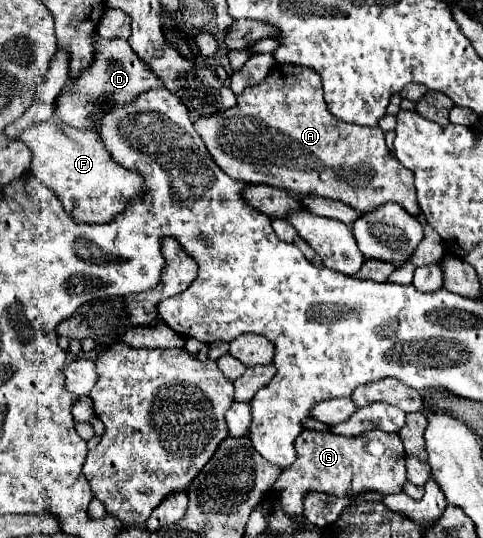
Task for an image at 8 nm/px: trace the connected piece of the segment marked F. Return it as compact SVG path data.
M55 116L49 122L39 122L23 130L17 140L29 146L33 154L31 172L57 194L65 210L87 224L111 222L129 204L131 196L143 190L143 178L135 170L127 170L113 162L103 142L93 130L73 130Z

